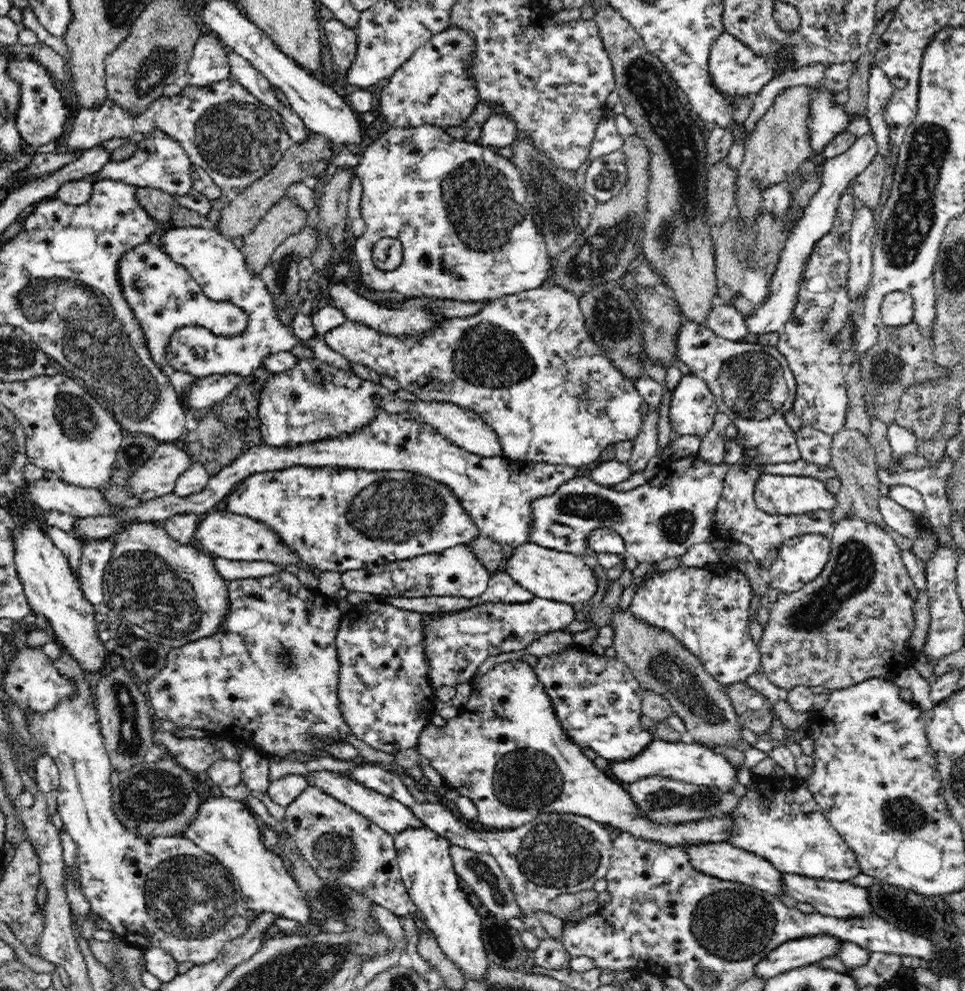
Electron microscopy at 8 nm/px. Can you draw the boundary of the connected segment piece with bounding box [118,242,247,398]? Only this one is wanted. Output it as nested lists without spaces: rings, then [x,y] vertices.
[[[146,242],[135,246],[125,252],[118,264],[118,278],[121,282],[122,291],[126,296],[129,307],[133,309],[134,316],[144,329],[145,339],[150,348],[153,360],[161,365],[179,398],[182,398],[190,386],[198,378],[192,377],[185,372],[178,371],[168,364],[166,359],[166,346],[170,336],[186,325],[198,324],[207,328],[218,336],[235,335],[242,332],[247,326],[247,314],[240,307],[232,303],[214,302],[208,299],[201,287],[194,281],[190,271],[176,264],[162,248],[154,243]]]

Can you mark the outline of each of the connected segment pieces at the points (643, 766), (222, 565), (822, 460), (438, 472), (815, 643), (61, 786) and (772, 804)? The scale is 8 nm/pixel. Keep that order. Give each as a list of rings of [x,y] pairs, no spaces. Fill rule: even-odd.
[[[654,738],[649,748],[642,751],[636,758],[626,763],[613,763],[610,772],[616,782],[621,784],[632,784],[638,780],[658,776],[661,778],[672,778],[682,782],[700,786],[716,786],[722,792],[731,792],[732,786],[738,781],[738,773],[723,755],[704,747],[700,743],[690,742],[688,739],[678,742],[666,742]]]
[[[215,557],[213,561],[217,567],[217,571],[227,581],[240,580],[243,577],[262,577],[276,571],[284,570],[283,566],[266,561],[235,561],[220,559],[218,557]]]
[[[802,427],[796,432],[796,437],[802,460],[812,462],[822,470],[832,466],[830,460],[832,436],[814,428]]]
[[[378,410],[376,418],[372,421],[359,432],[340,438],[304,441],[298,445],[262,443],[252,446],[228,467],[211,476],[208,484],[198,493],[181,497],[172,492],[139,503],[129,502],[110,516],[78,518],[71,534],[75,538],[83,536],[88,540],[101,541],[103,538],[112,538],[116,531],[136,521],[162,523],[171,516],[184,513],[203,516],[204,513],[208,513],[207,510],[220,504],[240,482],[252,475],[282,471],[294,466],[338,467],[362,471],[408,471],[442,483],[447,490],[454,493],[454,498],[462,503],[463,510],[466,510],[479,534],[498,543],[499,546],[511,544],[516,548],[531,542],[534,500],[553,495],[558,487],[570,479],[577,478],[577,467],[570,465],[528,463],[508,460],[504,456],[484,457],[466,452],[436,433],[432,427],[418,422],[409,412],[390,414],[386,410]]]
[[[856,516],[842,519],[834,524],[829,537],[831,553],[824,570],[817,577],[814,577],[814,580],[807,582],[800,590],[793,593],[780,593],[778,600],[770,603],[768,624],[763,628],[762,640],[760,640],[759,644],[762,662],[761,671],[767,679],[770,679],[770,682],[775,684],[775,687],[782,688],[783,691],[806,686],[824,686],[824,689],[842,690],[868,679],[881,677],[882,679],[893,680],[898,676],[900,670],[912,667],[915,664],[917,653],[909,647],[909,638],[915,628],[912,606],[914,606],[914,601],[918,598],[919,590],[903,563],[901,548],[897,545],[897,542],[880,525],[870,523]]]
[[[66,652],[59,660],[52,661],[52,667],[62,679],[70,681],[74,692],[50,708],[50,714],[42,718],[32,716],[28,730],[34,740],[44,746],[46,754],[58,768],[57,812],[61,816],[63,828],[77,844],[75,859],[81,872],[82,893],[89,900],[91,911],[108,920],[119,941],[132,948],[162,948],[178,963],[192,962],[196,966],[206,964],[220,953],[226,942],[242,936],[250,924],[246,917],[249,909],[239,890],[238,879],[218,859],[186,837],[142,835],[136,829],[126,828],[118,820],[113,811],[110,783],[114,769],[105,749],[97,702],[92,700],[90,683],[86,681],[83,670]]]
[[[772,774],[767,778],[758,780],[754,778],[750,784],[746,785],[746,788],[746,794],[740,798],[740,804],[730,812],[736,821],[734,836],[729,841],[731,844],[765,857],[784,874],[798,874],[842,882],[860,874],[861,868],[853,849],[848,846],[848,843],[824,816],[804,780],[787,774],[782,778]]]

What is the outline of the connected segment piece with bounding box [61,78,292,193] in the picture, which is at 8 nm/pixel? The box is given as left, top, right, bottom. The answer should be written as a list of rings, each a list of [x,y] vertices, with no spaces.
[[[229,78],[206,86],[181,85],[180,93],[171,97],[162,95],[158,100],[151,102],[145,108],[144,114],[138,118],[129,118],[121,108],[115,106],[108,98],[106,98],[104,106],[100,106],[98,110],[76,107],[73,116],[74,121],[69,124],[66,136],[61,139],[68,152],[76,149],[92,149],[106,140],[125,137],[126,135],[132,137],[131,142],[138,144],[144,137],[150,136],[155,127],[160,127],[170,137],[178,141],[178,144],[185,150],[186,156],[189,157],[189,162],[202,168],[221,189],[222,193],[235,189],[244,191],[249,188],[256,180],[268,174],[277,163],[281,162],[287,150],[292,146],[290,135],[288,135],[282,122],[282,115],[276,109],[263,105],[237,80],[231,81]]]

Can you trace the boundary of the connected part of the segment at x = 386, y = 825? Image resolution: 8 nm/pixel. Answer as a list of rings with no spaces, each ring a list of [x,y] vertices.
[[[330,770],[311,772],[306,776],[310,786],[317,786],[320,790],[329,793],[330,796],[334,796],[344,804],[348,804],[350,808],[362,813],[362,816],[373,821],[374,824],[377,824],[382,830],[389,832],[391,835],[400,834],[406,832],[406,830],[416,830],[418,827],[425,827],[424,821],[412,811],[410,805],[402,804],[401,801],[394,800],[393,797],[384,796],[380,792],[366,788],[366,786],[358,783],[350,776],[330,772]]]

